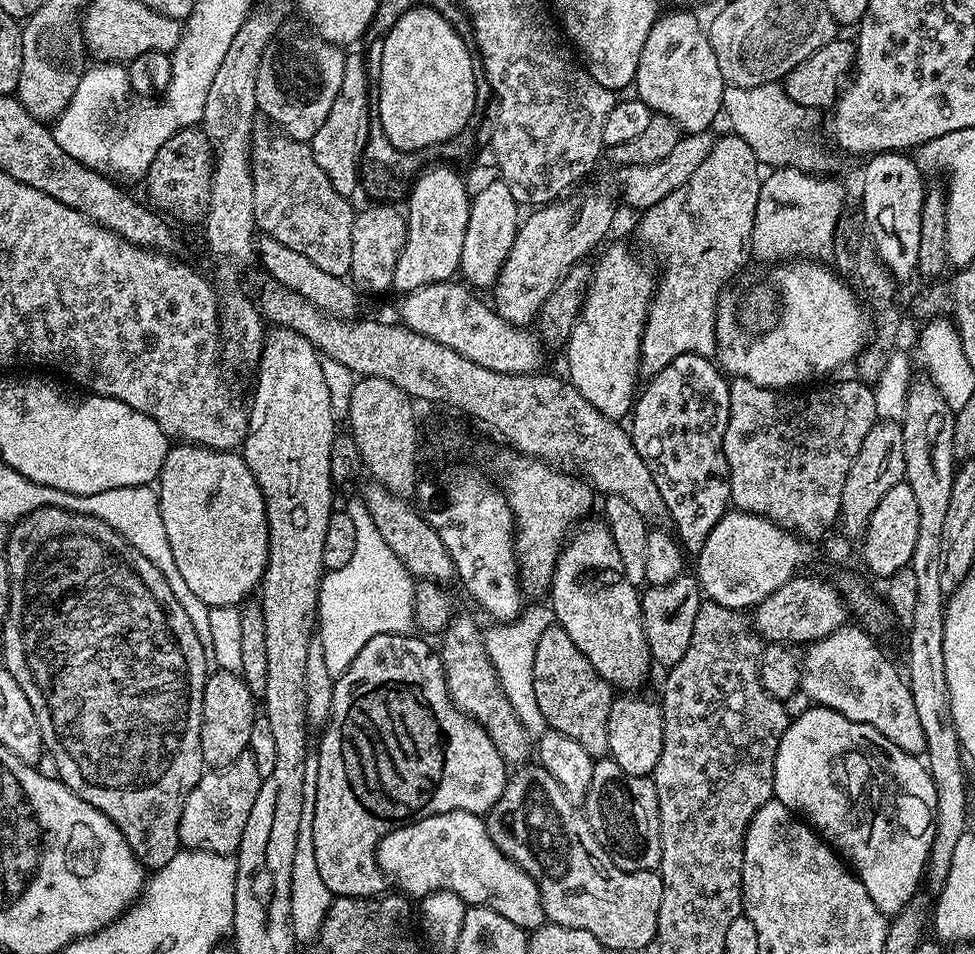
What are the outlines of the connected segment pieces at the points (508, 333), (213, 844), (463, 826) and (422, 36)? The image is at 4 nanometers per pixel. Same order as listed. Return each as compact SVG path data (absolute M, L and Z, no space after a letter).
M455 279L443 280L437 284L415 288L413 292L403 293L401 300L404 301L400 304L399 323L426 338L434 338L434 342L442 342L442 346L450 346L458 350L458 354L462 354L464 358L470 358L472 362L478 362L480 366L486 366L487 369L527 376L539 373L543 369L540 367L544 364L544 352L546 353L546 345L539 335L527 327L506 322L497 314L495 307L488 305L487 308L476 297L479 295L467 283L456 283Z
M249 751L238 754L238 758L226 766L205 771L184 803L180 819L181 845L188 850L232 856L242 842L242 829L246 827L246 818L250 818L254 798L258 798L261 779L258 765Z
M454 810L446 814L434 814L411 824L403 824L380 839L376 847L376 861L389 881L397 884L399 891L409 898L423 898L433 892L453 892L468 906L489 908L514 926L525 930L535 930L545 923L542 898L538 886L530 874L526 874L510 858L498 850L488 833L487 823L475 812Z
M429 8L406 10L382 38L378 91L380 93L374 96L374 106L382 118L386 138L403 152L435 149L437 144L455 140L460 131L473 123L472 115L477 115L473 49L442 14Z

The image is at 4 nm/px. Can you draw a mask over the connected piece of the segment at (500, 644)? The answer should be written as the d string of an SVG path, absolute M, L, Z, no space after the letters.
M540 602L525 607L514 620L497 623L496 628L484 632L484 645L492 659L496 676L500 680L506 698L510 698L510 706L514 706L514 714L518 714L518 722L528 732L529 737L539 738L548 728L546 718L542 718L542 710L538 707L538 698L534 698L534 654L538 650L538 640L546 630L556 624L556 615L551 607L540 605Z

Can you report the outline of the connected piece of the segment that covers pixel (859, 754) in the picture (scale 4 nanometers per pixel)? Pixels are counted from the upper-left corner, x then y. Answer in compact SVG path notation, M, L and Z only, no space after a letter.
M811 706L806 713L793 719L789 723L786 734L782 734L782 742L778 744L778 754L774 758L774 790L772 794L778 802L782 802L782 806L786 806L797 816L807 821L818 833L820 839L829 848L839 853L844 863L855 872L856 877L862 882L862 886L866 886L866 894L870 894L874 906L878 906L878 910L884 916L889 918L897 916L921 891L922 881L925 879L928 867L930 846L934 842L934 834L936 833L936 791L934 790L934 782L927 770L925 761L920 756L912 756L906 750L894 746L894 742L890 742L890 738L878 734L878 730L874 730L874 726L854 722L850 718L838 714L833 708Z

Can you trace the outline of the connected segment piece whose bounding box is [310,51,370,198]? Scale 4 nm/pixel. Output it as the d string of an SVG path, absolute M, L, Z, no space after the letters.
M349 51L344 57L342 70L342 90L338 90L338 98L334 98L334 106L330 106L330 114L326 114L326 122L322 122L318 134L310 141L314 154L314 162L322 166L322 174L330 178L330 186L338 190L338 194L352 198L358 192L360 183L360 159L362 150L368 141L368 110L370 107L370 85L365 57Z

